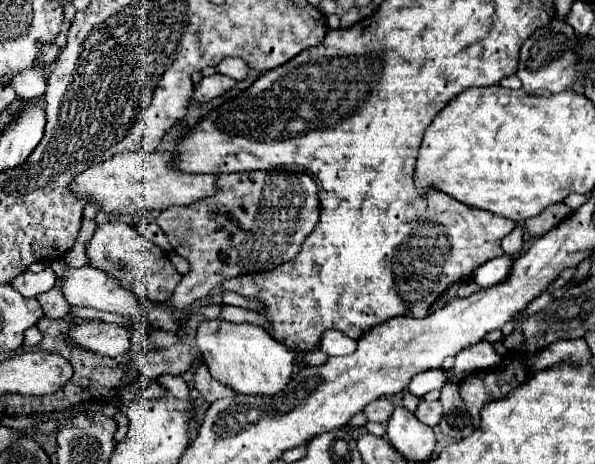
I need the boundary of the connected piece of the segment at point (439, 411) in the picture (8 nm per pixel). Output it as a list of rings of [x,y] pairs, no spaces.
[[[421,400],[417,410],[415,410],[415,416],[419,418],[419,422],[423,422],[427,426],[437,426],[441,416],[443,416],[443,406],[441,406],[439,400],[435,400],[435,402]]]

